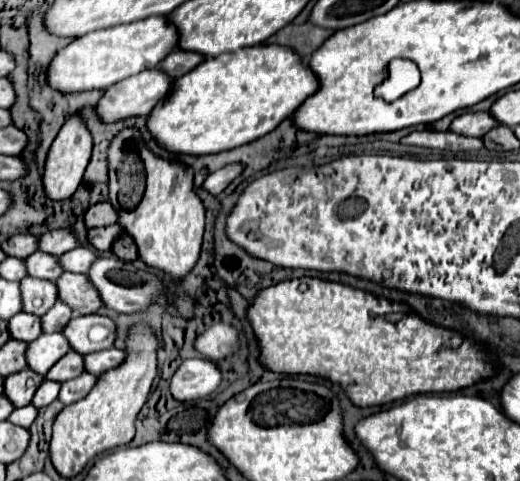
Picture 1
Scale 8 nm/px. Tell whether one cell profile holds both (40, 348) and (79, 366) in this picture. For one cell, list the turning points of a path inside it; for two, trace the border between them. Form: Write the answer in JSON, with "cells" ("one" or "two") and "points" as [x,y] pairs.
{"cells":"two","points":[[45,375],[57,361],[61,360],[61,357],[64,357],[72,350]]}

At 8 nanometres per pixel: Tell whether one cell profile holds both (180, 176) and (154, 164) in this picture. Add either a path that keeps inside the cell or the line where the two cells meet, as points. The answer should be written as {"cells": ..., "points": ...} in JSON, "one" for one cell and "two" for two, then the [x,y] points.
{"cells":"one","points":[[180,174]]}

